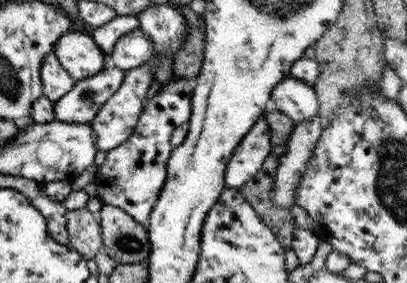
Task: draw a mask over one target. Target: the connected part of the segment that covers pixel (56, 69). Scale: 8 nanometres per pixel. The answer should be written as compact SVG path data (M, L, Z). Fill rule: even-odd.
M54 51L44 58L40 78L42 79L43 95L53 103L60 100L64 94L68 94L75 84L75 80L62 67Z

